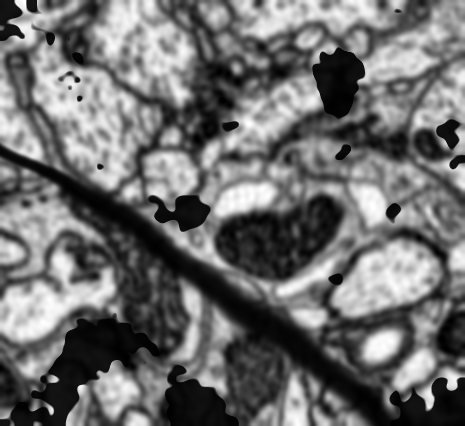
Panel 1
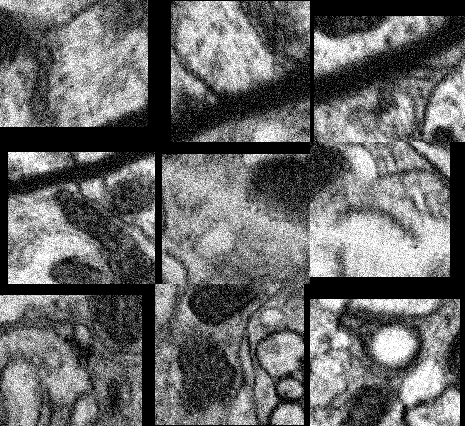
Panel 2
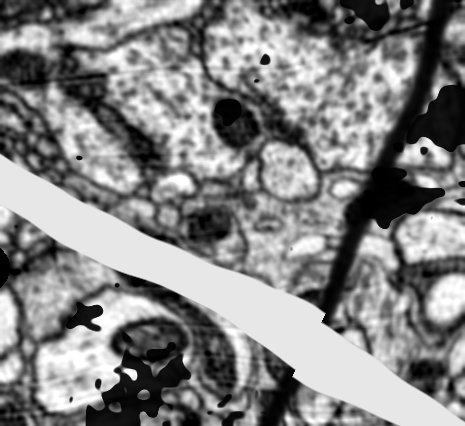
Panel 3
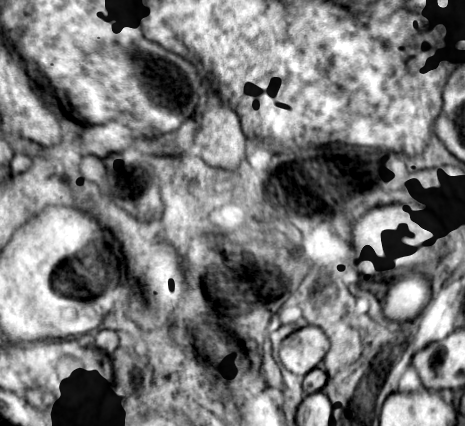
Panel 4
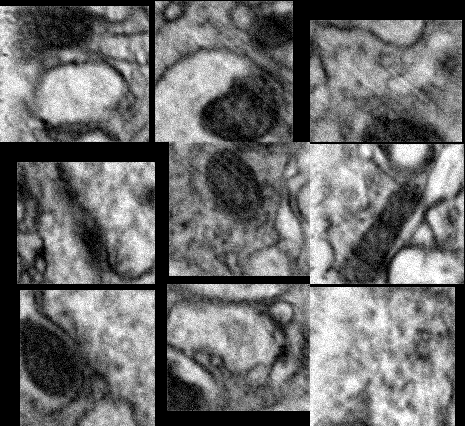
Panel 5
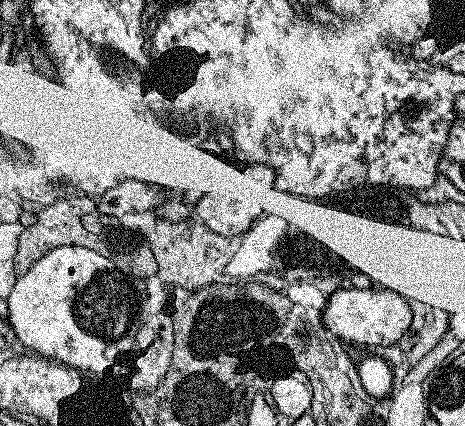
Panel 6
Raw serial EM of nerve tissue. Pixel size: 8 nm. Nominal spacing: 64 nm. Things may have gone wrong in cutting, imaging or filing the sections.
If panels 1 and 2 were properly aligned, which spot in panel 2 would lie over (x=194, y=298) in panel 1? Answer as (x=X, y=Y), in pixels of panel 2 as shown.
(x=166, y=304)

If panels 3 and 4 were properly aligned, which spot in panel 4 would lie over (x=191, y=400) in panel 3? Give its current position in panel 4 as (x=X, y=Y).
(x=106, y=342)

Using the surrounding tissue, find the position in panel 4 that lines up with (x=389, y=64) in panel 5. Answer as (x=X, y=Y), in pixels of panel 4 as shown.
(x=221, y=191)

